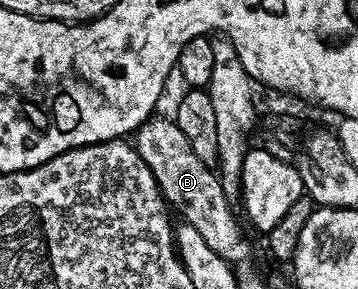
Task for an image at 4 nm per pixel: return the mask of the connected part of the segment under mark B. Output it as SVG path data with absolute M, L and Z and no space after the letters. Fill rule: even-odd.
M153 115L135 130L134 144L138 155L150 167L165 202L180 212L182 220L191 232L202 235L206 247L229 263L248 253L248 241L232 214L233 202L224 193L224 184L214 172L213 166L202 163L190 147L190 139L182 135L171 116ZM136 137L136 138L135 138Z

